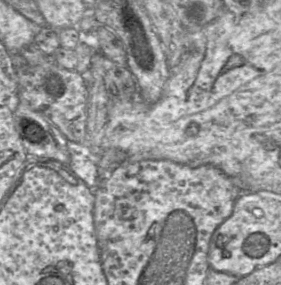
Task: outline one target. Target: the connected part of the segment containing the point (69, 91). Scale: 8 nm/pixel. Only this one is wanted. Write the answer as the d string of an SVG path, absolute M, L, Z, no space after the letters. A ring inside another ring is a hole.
M53 58L42 64L23 64L16 68L19 103L44 115L70 142L85 143L87 123L88 86L82 75L75 70L59 66Z

